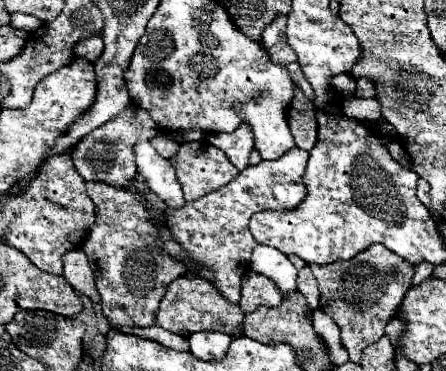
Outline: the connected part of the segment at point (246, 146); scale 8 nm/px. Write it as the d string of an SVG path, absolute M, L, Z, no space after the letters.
M247 124L239 126L231 134L209 134L207 142L215 148L221 148L235 168L247 168L247 160L253 150L253 134L251 128L247 128Z

